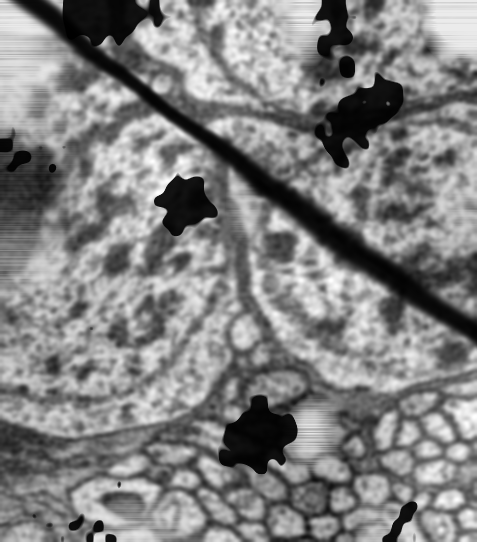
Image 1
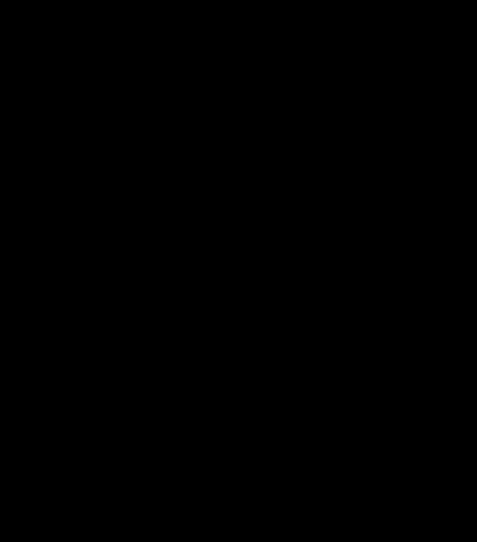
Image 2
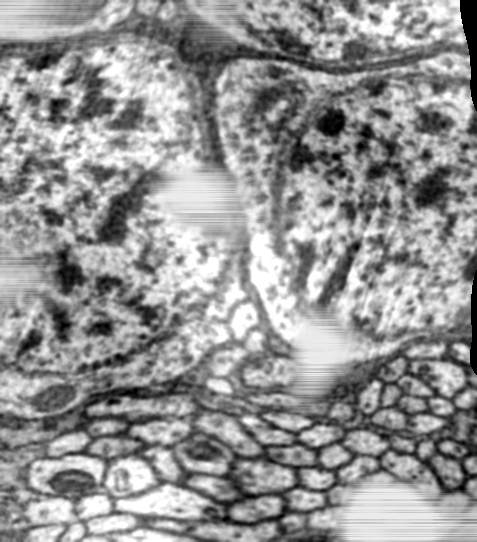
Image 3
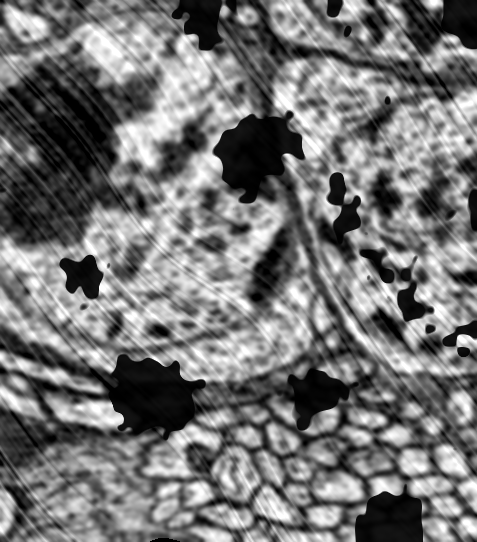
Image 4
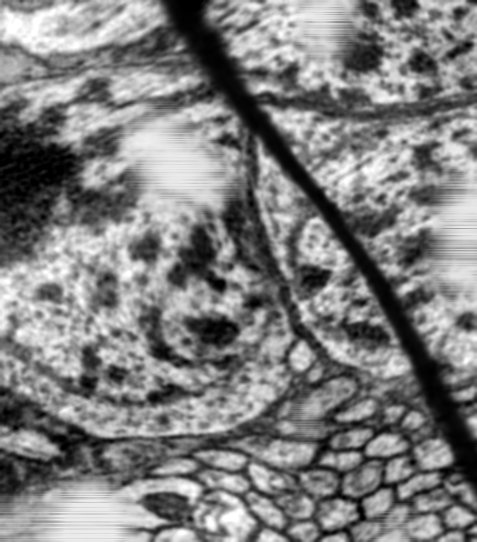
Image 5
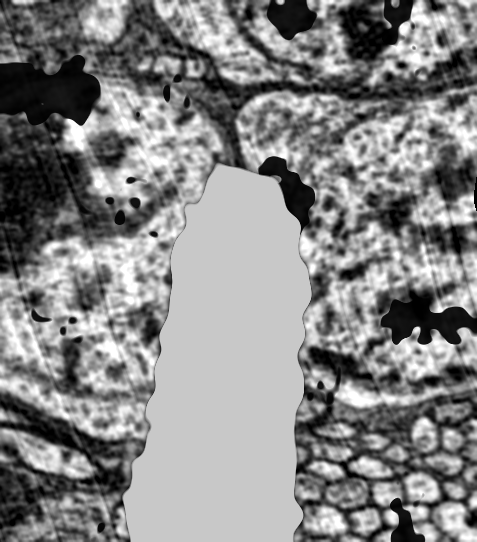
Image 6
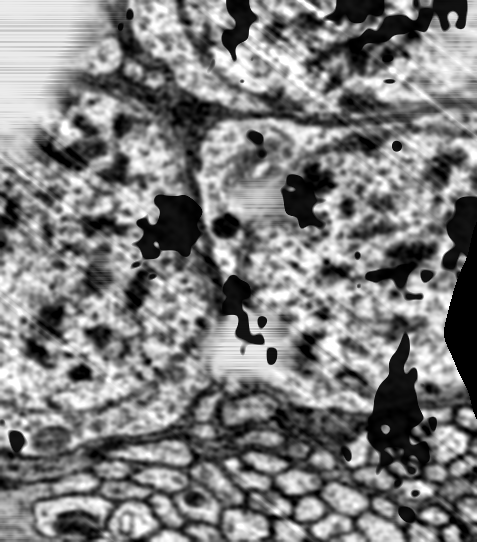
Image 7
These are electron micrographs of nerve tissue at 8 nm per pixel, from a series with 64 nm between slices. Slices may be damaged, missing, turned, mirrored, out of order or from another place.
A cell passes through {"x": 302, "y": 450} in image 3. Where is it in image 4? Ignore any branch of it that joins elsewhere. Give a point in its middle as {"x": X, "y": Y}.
{"x": 379, "y": 459}

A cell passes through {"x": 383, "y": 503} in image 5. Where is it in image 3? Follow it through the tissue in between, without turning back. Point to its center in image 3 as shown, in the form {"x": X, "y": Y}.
{"x": 319, "y": 479}

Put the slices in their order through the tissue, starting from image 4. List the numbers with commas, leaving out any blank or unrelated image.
4, 6, 5, 1, 7, 3

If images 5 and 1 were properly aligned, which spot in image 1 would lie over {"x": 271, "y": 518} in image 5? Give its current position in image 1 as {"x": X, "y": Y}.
{"x": 229, "y": 517}

